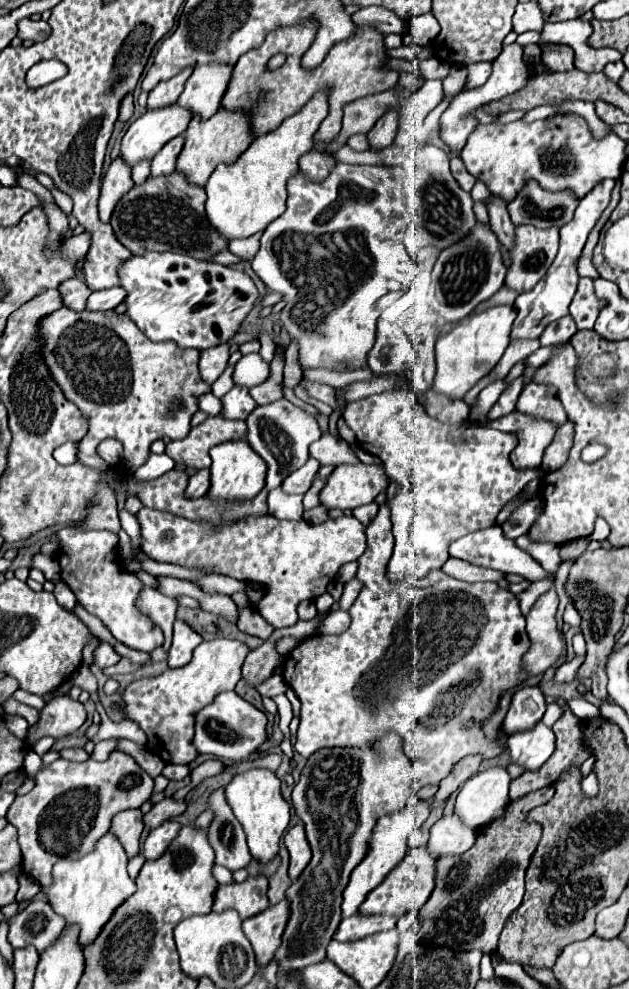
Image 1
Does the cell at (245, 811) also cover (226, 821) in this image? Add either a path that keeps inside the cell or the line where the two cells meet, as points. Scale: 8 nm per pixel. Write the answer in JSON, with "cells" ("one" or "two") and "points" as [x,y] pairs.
{"cells":"two","points":[[225,789],[224,796],[232,812],[236,815],[238,822],[242,825],[242,830],[244,831],[253,859]]}

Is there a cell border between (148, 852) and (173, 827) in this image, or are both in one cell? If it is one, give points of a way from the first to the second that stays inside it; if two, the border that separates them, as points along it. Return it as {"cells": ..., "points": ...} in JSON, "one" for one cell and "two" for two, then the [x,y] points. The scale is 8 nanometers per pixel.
{"cells":"one","points":[[151,841],[166,836]]}

